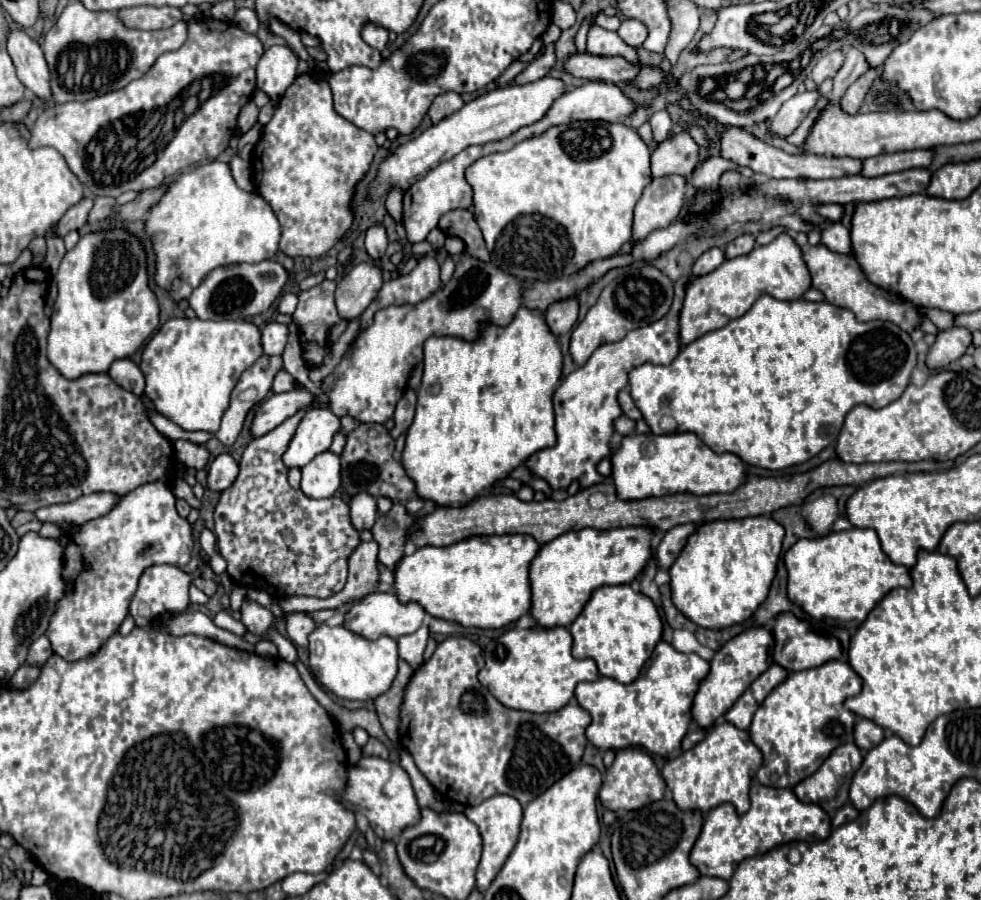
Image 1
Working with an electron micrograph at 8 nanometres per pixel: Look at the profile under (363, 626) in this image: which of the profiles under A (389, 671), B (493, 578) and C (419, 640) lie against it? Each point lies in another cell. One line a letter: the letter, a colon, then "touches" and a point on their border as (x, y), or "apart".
A: touches (363, 636)
B: touches (410, 603)
C: touches (410, 633)

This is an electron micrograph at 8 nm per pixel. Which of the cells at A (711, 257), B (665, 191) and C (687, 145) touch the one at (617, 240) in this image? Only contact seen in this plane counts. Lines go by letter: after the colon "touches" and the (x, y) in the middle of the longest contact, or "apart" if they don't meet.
A: apart
B: touches (635, 206)
C: touches (650, 164)

